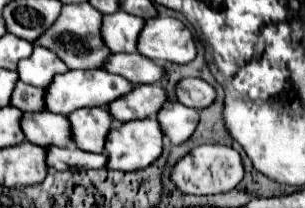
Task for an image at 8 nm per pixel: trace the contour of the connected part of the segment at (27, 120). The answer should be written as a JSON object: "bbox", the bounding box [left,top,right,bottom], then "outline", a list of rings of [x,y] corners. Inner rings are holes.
{"bbox":[21,112,71,146],"outline":[[[23,112],[21,130],[25,140],[37,146],[65,146],[71,142],[67,116],[51,112]]]}

